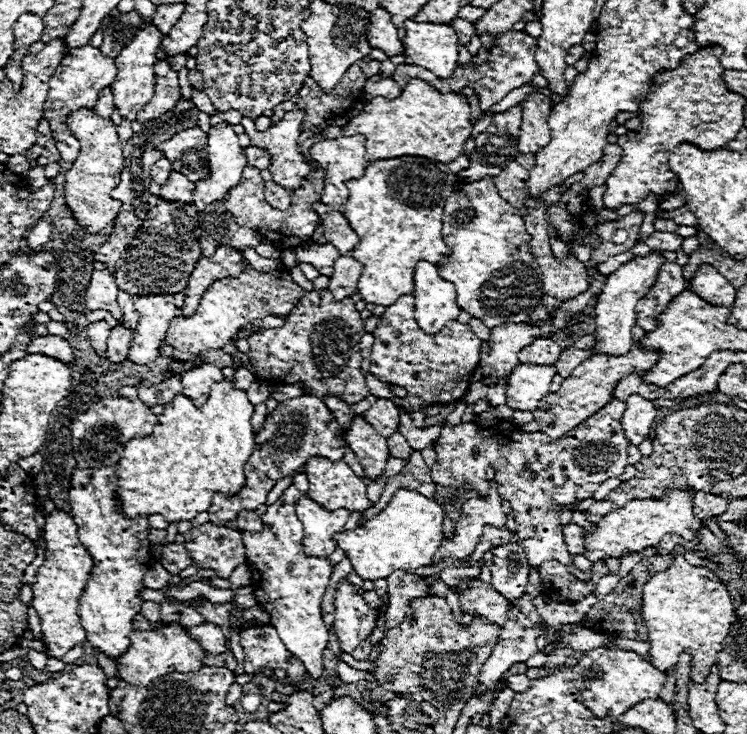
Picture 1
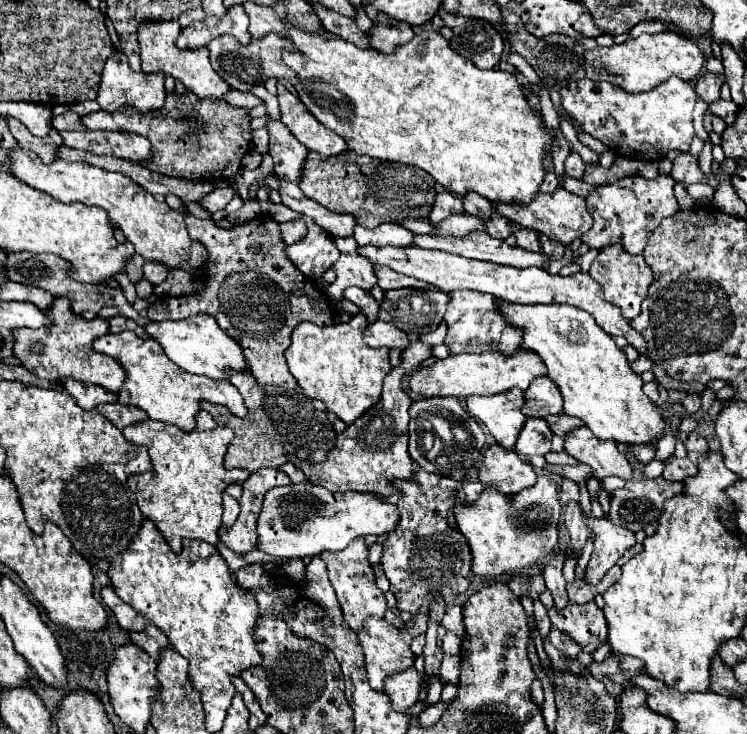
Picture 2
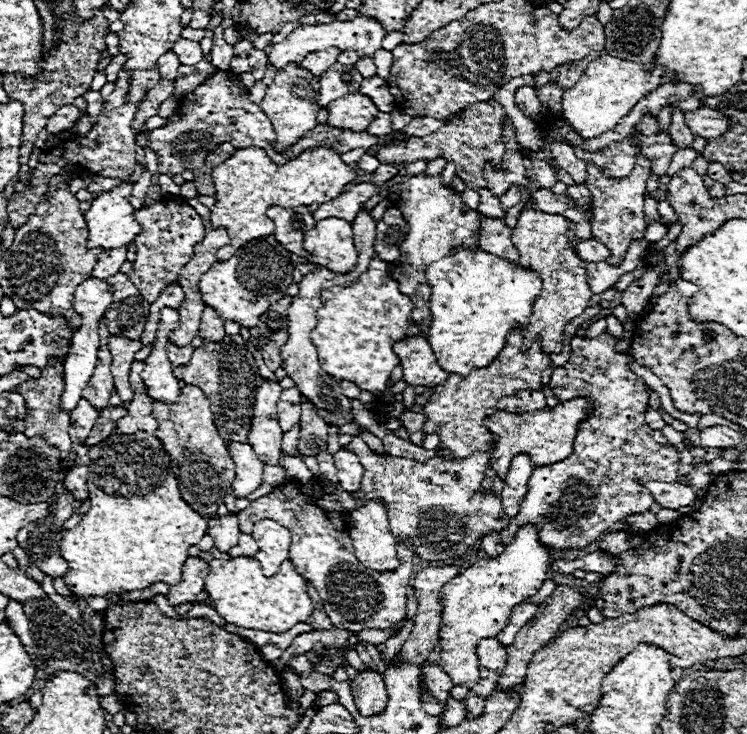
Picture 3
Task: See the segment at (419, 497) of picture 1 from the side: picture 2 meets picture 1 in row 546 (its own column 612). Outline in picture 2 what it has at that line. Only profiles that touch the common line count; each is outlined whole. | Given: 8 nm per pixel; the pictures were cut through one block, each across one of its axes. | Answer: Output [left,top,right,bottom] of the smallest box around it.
[498,300,664,444]

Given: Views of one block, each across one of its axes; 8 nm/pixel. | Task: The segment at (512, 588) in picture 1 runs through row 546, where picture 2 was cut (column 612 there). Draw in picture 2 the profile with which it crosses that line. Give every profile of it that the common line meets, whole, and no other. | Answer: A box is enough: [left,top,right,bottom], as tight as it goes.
[606,476,682,532]

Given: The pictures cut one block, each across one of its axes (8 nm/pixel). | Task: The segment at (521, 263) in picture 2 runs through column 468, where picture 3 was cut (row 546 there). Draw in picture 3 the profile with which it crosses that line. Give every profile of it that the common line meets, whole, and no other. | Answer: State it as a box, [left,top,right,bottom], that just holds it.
[228,534,258,558]

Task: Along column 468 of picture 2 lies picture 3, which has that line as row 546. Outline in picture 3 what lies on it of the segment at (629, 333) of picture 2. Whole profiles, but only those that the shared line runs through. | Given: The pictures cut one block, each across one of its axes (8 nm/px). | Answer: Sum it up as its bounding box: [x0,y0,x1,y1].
[252,518,290,576]

